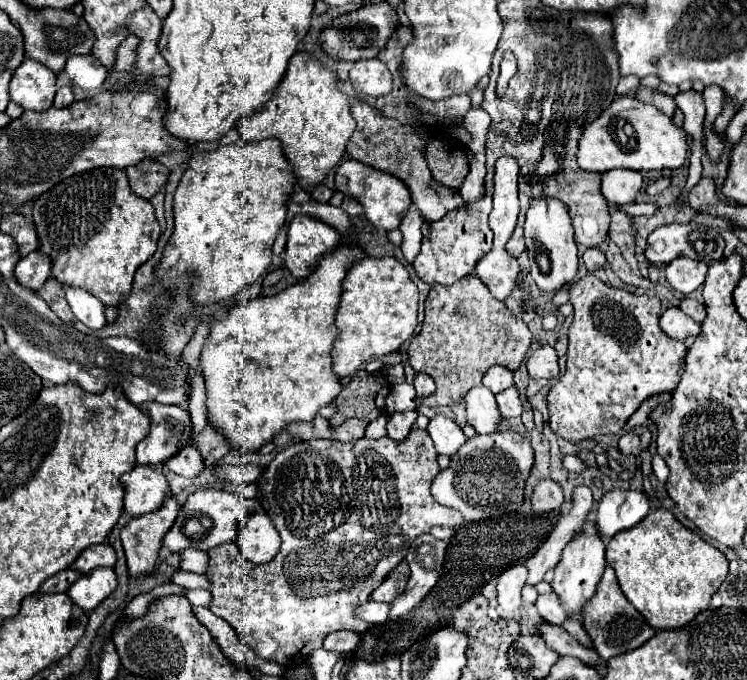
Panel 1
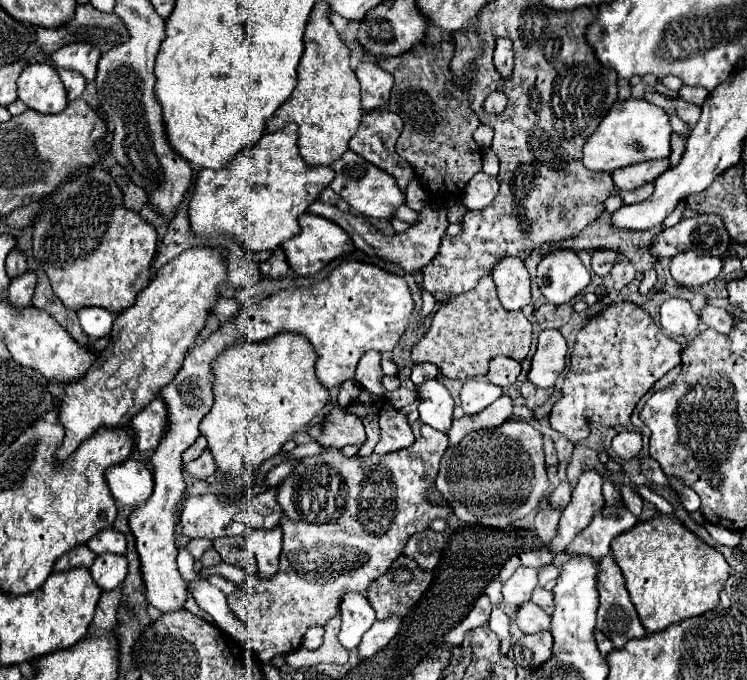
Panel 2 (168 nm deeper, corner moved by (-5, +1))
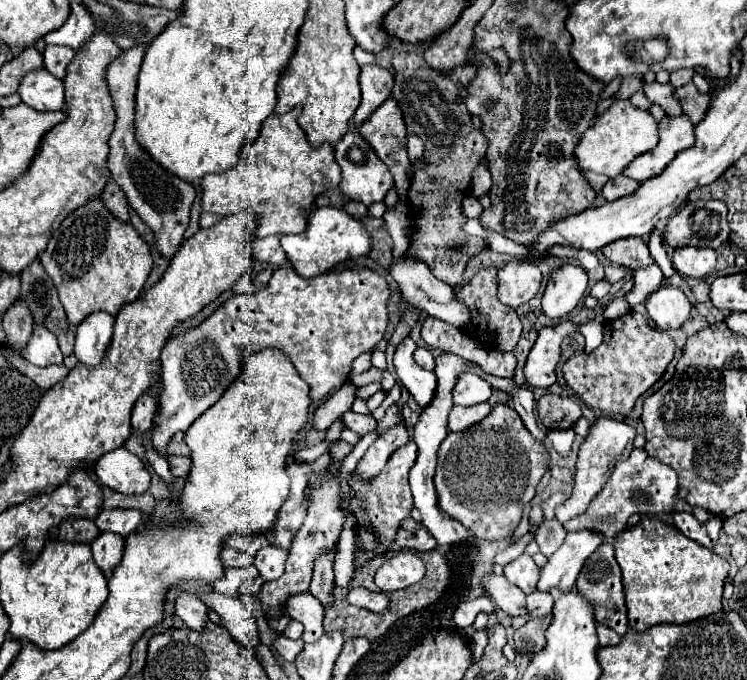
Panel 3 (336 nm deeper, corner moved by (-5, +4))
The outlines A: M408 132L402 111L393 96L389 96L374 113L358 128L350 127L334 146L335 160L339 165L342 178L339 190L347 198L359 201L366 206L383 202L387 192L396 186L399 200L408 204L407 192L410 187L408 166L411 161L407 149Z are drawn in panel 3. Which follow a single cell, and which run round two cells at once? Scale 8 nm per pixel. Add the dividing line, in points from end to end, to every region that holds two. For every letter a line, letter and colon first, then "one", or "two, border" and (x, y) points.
A: two, border (356, 128), (362, 138), (373, 149), (376, 156), (386, 166), (394, 184)

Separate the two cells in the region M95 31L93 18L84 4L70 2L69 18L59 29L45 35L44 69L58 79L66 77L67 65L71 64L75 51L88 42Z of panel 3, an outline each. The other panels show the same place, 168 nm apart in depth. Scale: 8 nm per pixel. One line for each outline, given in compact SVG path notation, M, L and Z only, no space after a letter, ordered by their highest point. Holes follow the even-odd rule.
M77 1L70 2L69 18L59 29L45 35L45 43L51 45L65 45L71 50L78 51L88 42L95 31L93 18L84 4Z
M47 44L42 55L44 57L44 69L63 80L66 77L67 65L71 64L75 51L65 45Z

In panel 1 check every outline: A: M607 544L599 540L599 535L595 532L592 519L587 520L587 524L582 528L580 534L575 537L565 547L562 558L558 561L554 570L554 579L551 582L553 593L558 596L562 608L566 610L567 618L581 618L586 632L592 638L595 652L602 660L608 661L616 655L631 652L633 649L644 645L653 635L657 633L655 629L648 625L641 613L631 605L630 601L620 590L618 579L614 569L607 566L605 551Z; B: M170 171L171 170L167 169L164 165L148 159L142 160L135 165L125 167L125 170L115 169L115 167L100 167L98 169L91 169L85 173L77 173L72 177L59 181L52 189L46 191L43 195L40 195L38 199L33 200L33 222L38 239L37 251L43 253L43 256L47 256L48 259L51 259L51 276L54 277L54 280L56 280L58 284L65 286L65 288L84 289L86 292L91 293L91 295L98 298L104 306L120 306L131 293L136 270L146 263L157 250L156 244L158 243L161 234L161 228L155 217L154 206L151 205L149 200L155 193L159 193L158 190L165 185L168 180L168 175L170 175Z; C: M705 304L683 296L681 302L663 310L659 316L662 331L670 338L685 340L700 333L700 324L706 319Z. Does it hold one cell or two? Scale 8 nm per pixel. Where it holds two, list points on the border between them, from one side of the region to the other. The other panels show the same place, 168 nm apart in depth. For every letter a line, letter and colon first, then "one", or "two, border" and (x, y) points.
A: two, border (606, 565), (590, 600), (581, 610), (581, 617)
B: two, border (125, 170), (130, 190), (135, 195), (148, 200)
C: two, border (677, 304), (688, 314), (699, 324)

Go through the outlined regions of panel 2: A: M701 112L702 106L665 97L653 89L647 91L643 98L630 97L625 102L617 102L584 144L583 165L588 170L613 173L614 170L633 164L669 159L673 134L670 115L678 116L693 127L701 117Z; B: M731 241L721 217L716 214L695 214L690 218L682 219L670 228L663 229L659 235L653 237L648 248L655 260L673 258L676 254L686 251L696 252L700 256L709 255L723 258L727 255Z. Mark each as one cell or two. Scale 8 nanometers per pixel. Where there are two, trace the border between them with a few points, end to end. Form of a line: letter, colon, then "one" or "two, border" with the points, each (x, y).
A: two, border (644, 97), (662, 107), (669, 115)
B: one

